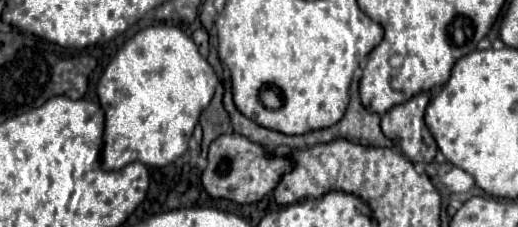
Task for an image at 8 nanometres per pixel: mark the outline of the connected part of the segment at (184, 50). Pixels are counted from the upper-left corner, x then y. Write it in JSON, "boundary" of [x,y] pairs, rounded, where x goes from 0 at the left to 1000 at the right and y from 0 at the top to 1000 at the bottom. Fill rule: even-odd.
{"boundary":[[[292,110],[257,154],[187,366],[191,454],[203,489],[195,736],[218,753],[257,709],[315,736],[349,692],[388,489],[411,436],[419,357],[376,181],[346,119]]]}

